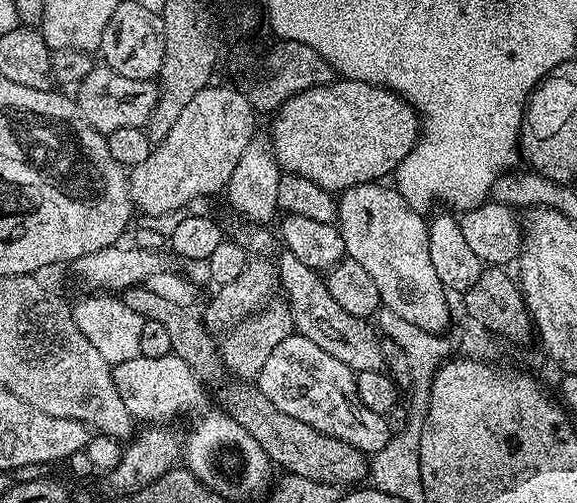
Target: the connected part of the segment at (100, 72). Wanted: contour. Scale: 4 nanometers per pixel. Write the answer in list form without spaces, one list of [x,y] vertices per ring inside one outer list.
[[[95,64],[92,65],[89,76],[79,82],[77,101],[85,120],[89,120],[93,128],[97,128],[106,136],[113,132],[113,128],[146,127],[160,93],[154,81],[132,80],[129,76],[121,76],[121,72],[113,72],[113,68],[106,64]]]

